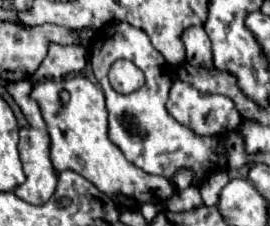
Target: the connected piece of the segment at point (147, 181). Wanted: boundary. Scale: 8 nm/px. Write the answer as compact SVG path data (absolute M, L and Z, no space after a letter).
M85 76L67 78L61 82L61 90L69 92L69 102L59 104L59 82L57 80L41 80L33 84L31 98L39 104L41 116L45 120L49 132L49 158L57 172L65 168L85 176L91 184L95 184L103 194L107 194L117 206L137 208L143 202L163 202L169 200L175 192L173 184L163 176L149 176L141 172L135 164L129 164L121 150L109 140L107 128L107 112L105 112L105 96L97 84L93 84Z

